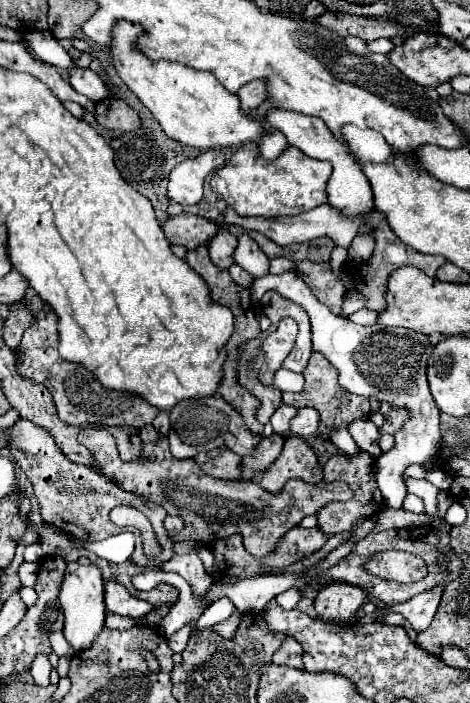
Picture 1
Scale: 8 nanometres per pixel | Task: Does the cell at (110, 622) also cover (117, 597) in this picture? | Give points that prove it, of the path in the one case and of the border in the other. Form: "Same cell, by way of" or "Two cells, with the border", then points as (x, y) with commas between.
Two cells, with the border (106, 611), (111, 611), (118, 615), (132, 617), (132, 619), (136, 621), (136, 625)

